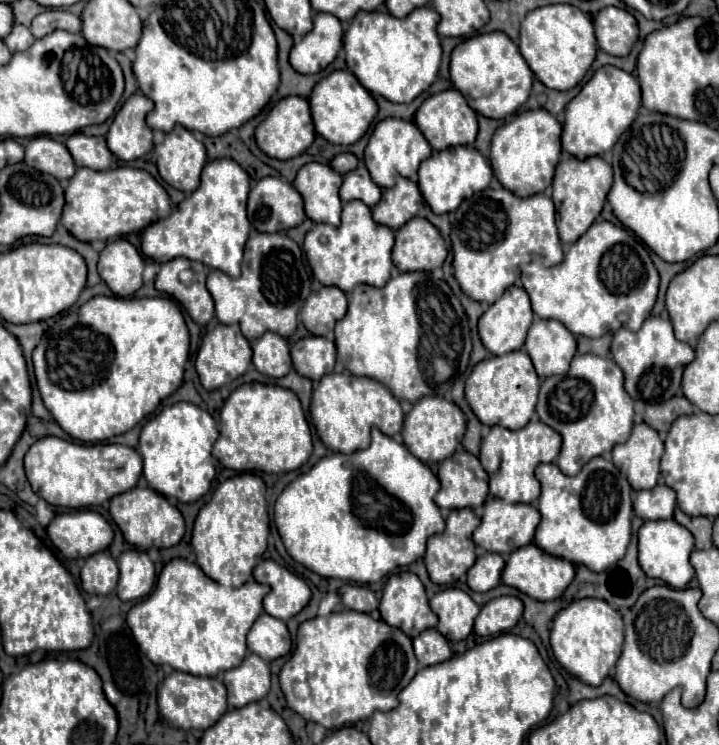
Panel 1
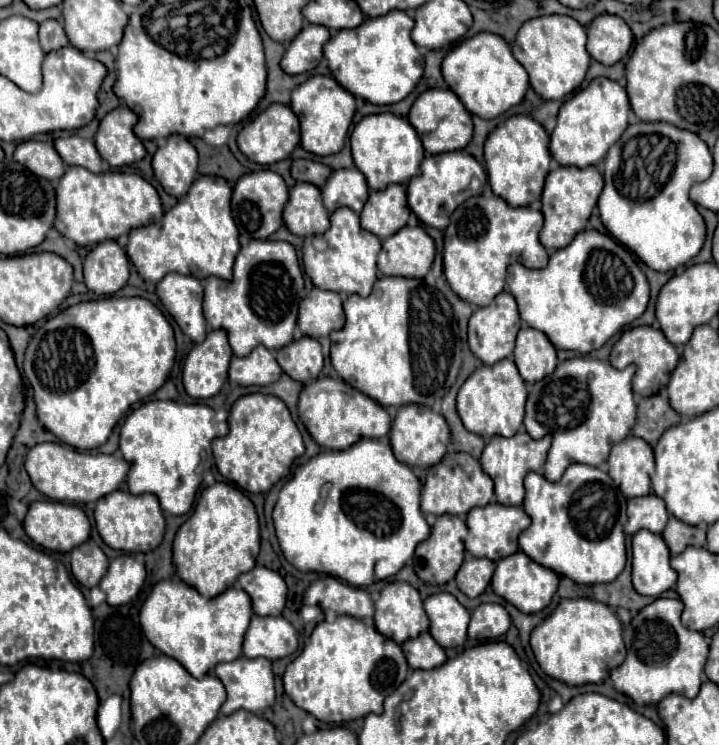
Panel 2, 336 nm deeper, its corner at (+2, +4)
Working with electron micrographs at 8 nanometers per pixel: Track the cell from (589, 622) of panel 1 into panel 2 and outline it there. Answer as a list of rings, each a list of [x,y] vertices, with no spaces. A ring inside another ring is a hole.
[[[566,598],[556,610],[532,630],[530,646],[544,674],[568,686],[596,684],[624,662],[626,648],[618,616],[602,602],[590,598]]]

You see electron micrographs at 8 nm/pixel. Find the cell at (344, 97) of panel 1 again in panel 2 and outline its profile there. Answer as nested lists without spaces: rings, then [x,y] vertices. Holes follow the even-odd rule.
[[[310,76],[304,84],[296,86],[292,90],[290,108],[298,116],[300,146],[306,152],[328,156],[328,154],[336,154],[342,150],[344,138],[354,118],[356,102],[354,102],[354,96],[348,90],[344,90],[332,76]]]

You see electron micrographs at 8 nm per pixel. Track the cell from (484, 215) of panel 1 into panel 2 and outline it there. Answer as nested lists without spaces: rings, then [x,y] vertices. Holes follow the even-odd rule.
[[[474,196],[458,206],[444,230],[444,276],[450,288],[468,304],[488,306],[496,294],[504,290],[506,268],[510,258],[520,260],[528,268],[544,268],[548,262],[546,248],[538,240],[542,228],[542,212],[510,208],[498,196]]]

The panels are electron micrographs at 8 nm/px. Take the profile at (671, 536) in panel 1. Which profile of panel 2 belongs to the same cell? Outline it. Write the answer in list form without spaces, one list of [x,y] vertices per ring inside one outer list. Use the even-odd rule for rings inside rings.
[[[640,530],[632,538],[632,584],[642,596],[660,596],[676,586],[678,574],[670,568],[670,550],[660,534]]]

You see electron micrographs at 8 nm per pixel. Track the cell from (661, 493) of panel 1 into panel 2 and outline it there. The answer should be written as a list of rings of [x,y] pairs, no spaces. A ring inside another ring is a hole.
[[[648,494],[628,500],[628,524],[624,526],[626,534],[636,534],[642,528],[660,534],[666,522],[668,522],[668,512],[662,498]]]

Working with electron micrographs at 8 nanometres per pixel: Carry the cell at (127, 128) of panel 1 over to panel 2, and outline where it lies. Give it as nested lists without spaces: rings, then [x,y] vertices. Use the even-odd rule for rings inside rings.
[[[126,106],[114,108],[100,120],[94,144],[110,166],[126,166],[144,158],[146,150],[132,130],[136,120],[138,116]]]

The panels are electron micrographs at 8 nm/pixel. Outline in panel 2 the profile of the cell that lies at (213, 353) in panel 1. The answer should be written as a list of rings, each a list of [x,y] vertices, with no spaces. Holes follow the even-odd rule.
[[[212,330],[202,344],[196,344],[186,356],[182,382],[192,398],[210,398],[220,392],[228,378],[232,348],[224,330]]]

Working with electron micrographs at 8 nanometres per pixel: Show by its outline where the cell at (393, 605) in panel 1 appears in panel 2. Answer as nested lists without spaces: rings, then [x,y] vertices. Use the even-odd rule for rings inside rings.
[[[390,582],[376,600],[374,614],[376,630],[396,644],[428,630],[428,616],[422,608],[422,598],[408,582]]]

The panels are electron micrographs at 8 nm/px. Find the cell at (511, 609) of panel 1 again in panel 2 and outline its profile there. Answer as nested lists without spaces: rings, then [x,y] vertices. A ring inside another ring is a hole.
[[[480,604],[470,618],[468,638],[478,642],[498,640],[510,628],[510,616],[500,604]]]

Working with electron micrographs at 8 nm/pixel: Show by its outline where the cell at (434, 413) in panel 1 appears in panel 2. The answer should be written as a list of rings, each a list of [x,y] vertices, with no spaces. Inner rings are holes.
[[[412,404],[402,406],[398,410],[390,430],[390,446],[398,462],[408,466],[434,466],[446,454],[448,444],[450,444],[450,430],[442,414],[436,414],[426,406],[412,406]]]

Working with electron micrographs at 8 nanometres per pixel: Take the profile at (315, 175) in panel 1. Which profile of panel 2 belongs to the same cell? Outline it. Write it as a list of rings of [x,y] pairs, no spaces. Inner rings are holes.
[[[298,182],[290,190],[282,218],[286,228],[302,238],[324,234],[330,226],[330,214],[322,204],[320,190],[308,182]]]

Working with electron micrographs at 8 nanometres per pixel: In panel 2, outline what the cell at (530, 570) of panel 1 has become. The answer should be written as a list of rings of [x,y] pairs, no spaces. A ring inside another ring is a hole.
[[[520,550],[516,554],[510,554],[502,560],[498,560],[494,576],[492,576],[494,592],[498,596],[502,596],[506,602],[510,602],[512,606],[516,606],[524,614],[534,614],[534,612],[540,612],[542,608],[546,608],[550,604],[554,592],[558,590],[558,584],[560,584],[560,576],[556,572],[536,564]]]

